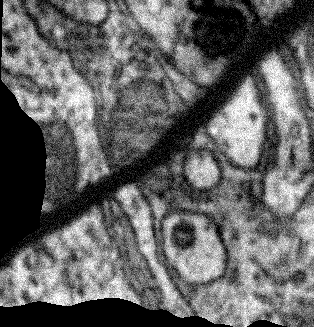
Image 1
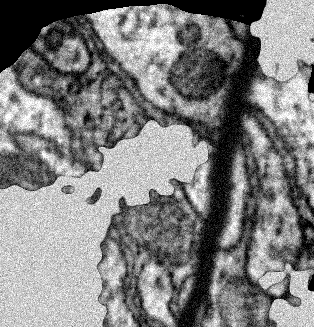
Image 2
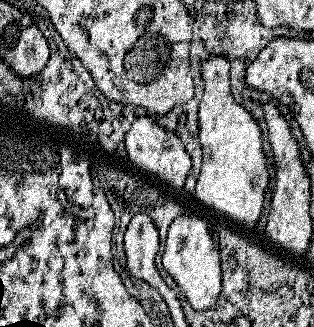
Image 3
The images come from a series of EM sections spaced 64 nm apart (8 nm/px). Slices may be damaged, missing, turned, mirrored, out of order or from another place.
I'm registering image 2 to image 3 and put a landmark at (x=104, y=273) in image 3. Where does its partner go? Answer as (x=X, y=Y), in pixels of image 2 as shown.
(x=120, y=312)

